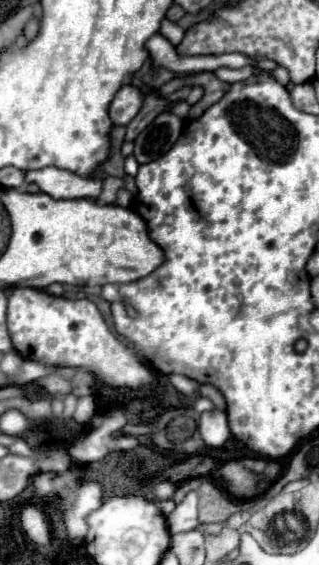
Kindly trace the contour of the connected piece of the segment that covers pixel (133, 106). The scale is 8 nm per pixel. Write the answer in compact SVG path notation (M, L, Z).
M122 85L110 103L110 119L114 125L128 125L144 105L144 95L134 85Z

